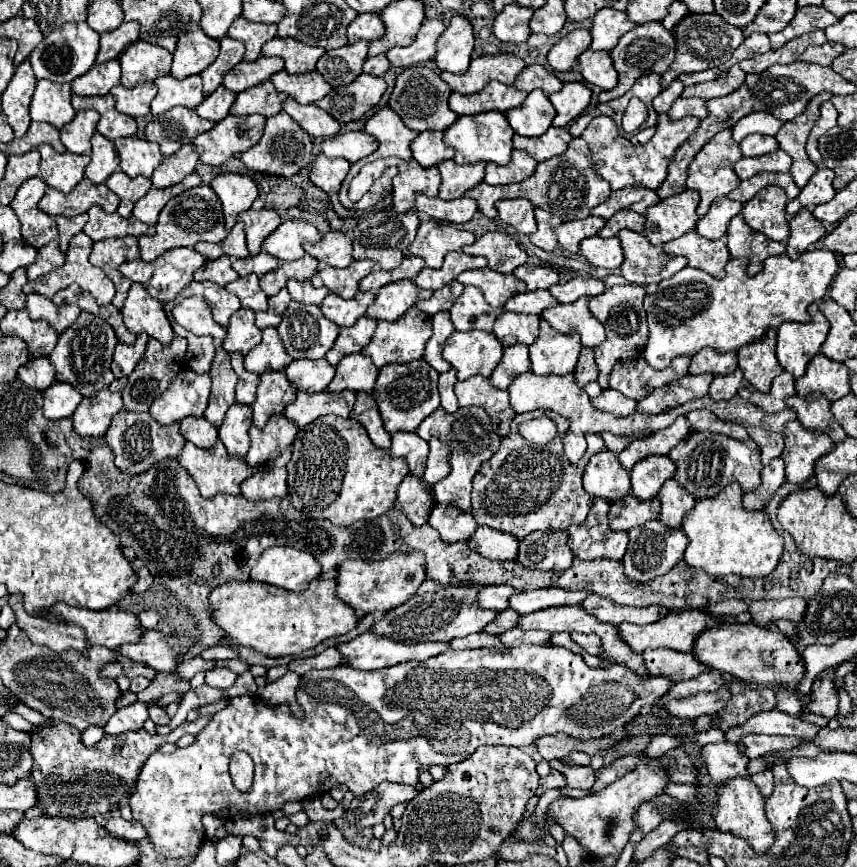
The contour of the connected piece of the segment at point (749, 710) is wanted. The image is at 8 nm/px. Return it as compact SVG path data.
M734 682L730 686L730 692L732 692L732 698L728 706L720 712L724 714L724 722L720 722L720 716L714 716L712 728L726 730L728 726L746 722L750 716L758 712L776 708L776 696L774 696L774 690L770 688L748 688L748 686L742 686L740 682Z

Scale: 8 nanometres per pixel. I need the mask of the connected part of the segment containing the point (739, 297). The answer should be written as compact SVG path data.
M812 250L812 252L804 252L798 260L790 260L788 256L767 258L762 272L758 272L754 278L748 278L744 274L746 272L744 258L730 260L725 270L724 278L716 280L706 272L686 266L678 274L674 274L670 280L662 280L654 292L648 292L644 296L644 310L648 316L650 334L648 334L648 344L642 356L652 368L662 370L670 366L672 358L682 356L682 354L694 356L706 346L714 350L722 350L722 352L738 350L746 344L760 340L768 332L768 328L778 328L786 320L808 322L810 320L808 304L820 300L826 294L826 288L838 270L838 262L830 250Z

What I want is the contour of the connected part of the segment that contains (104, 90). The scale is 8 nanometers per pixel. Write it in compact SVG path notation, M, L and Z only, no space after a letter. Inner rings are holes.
M106 62L96 64L88 74L72 80L72 92L78 96L104 96L110 92L110 88L120 84L120 64Z

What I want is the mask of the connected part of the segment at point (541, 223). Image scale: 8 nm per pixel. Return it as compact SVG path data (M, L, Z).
M536 208L536 222L538 222L538 230L530 236L530 242L546 252L554 252L558 250L558 240L554 236L554 216L548 214L546 210Z

